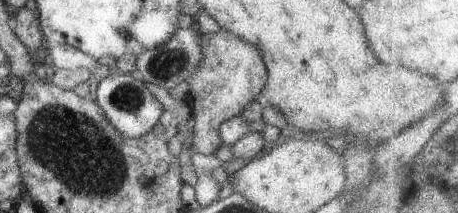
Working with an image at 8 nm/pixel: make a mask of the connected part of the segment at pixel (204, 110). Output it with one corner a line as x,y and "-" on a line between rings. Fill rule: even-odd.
219,28
215,35
199,34
201,36
201,61
194,74
186,81
189,85
187,98
189,100
188,112
192,120
191,146
203,155
214,155
221,145
219,126
222,121
238,116
242,109
250,102
258,100
262,87
267,79
265,64
257,48
250,43

